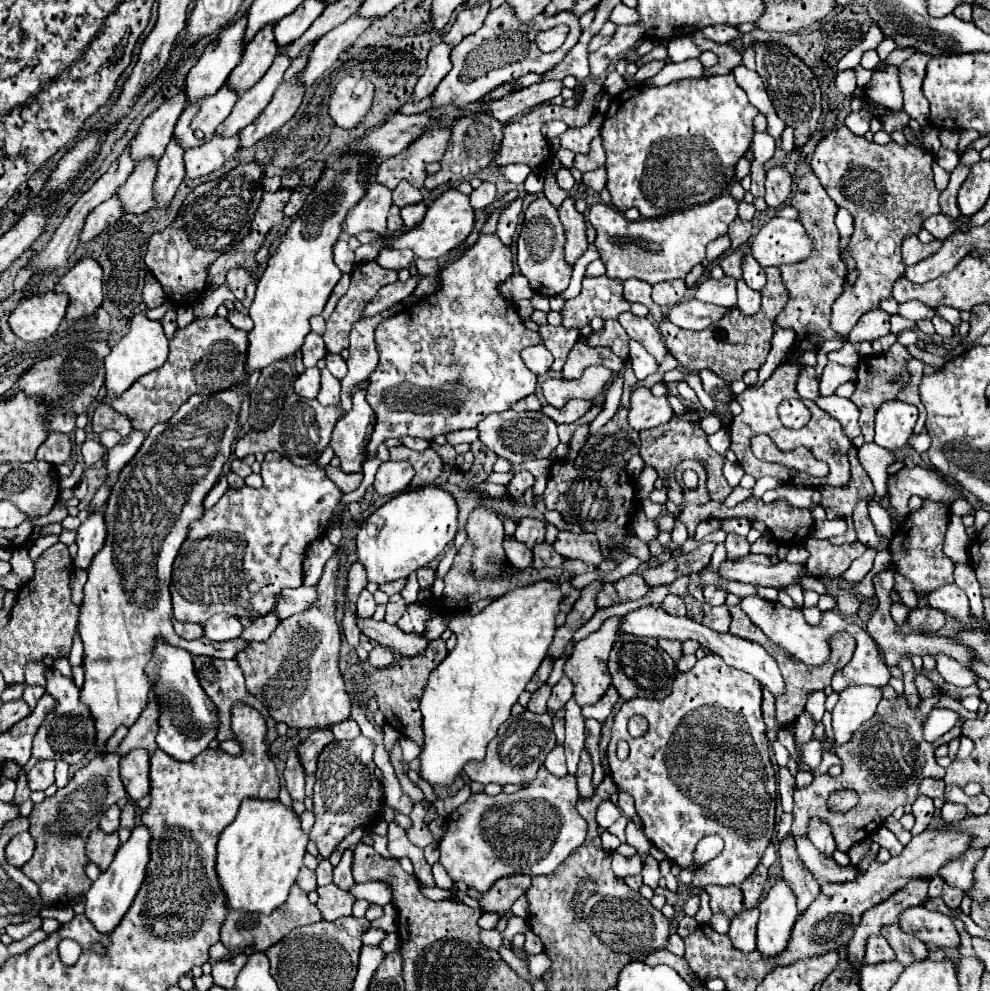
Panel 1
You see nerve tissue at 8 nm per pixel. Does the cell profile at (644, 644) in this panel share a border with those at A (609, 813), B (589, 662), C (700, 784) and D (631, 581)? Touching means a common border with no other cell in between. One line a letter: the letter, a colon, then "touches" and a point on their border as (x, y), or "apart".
A: apart
B: touches (608, 658)
C: touches (654, 698)
D: apart

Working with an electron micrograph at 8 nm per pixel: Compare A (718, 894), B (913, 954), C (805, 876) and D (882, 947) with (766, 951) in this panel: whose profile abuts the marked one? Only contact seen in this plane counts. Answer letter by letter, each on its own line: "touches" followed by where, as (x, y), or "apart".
A: apart
B: apart
C: touches (792, 893)
D: apart

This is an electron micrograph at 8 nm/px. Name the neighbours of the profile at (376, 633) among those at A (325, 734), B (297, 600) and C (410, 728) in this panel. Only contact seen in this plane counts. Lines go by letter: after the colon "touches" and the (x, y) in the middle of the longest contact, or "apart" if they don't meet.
A: apart
B: apart
C: touches (415, 655)

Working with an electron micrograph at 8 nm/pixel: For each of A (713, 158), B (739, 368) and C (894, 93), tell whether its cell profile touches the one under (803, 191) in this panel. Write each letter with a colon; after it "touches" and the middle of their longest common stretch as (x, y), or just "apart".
A: apart
B: touches (787, 295)
C: apart

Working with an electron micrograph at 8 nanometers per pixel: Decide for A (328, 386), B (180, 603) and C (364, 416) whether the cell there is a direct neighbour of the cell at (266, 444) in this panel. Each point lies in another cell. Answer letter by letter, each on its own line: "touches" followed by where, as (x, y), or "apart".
A: touches (325, 405)
B: touches (289, 459)
C: touches (332, 430)

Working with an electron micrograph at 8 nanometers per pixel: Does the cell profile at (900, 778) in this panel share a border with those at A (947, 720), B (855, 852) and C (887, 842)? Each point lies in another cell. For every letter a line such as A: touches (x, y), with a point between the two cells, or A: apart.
A: touches (929, 741)
B: touches (857, 842)
C: touches (876, 830)

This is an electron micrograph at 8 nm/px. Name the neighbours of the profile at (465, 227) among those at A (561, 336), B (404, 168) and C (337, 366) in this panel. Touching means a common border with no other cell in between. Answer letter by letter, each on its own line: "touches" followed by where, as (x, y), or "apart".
A: apart
B: apart
C: apart

